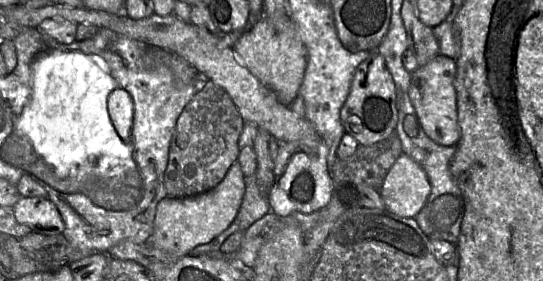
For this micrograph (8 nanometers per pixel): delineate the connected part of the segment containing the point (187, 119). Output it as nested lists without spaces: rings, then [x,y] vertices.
[[[207,80],[182,110],[169,148],[168,164],[164,172],[167,196],[184,198],[194,196],[214,188],[224,178],[231,164],[237,161],[238,141],[244,121],[230,95],[213,81]]]

